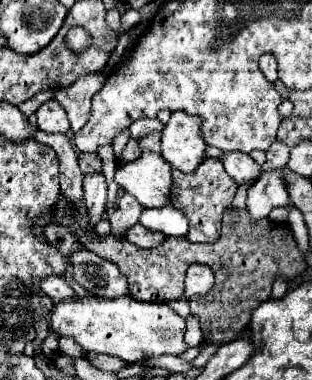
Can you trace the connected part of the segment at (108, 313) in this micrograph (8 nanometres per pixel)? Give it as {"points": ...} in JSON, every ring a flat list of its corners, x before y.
{"points":[[129,295,119,299,85,297,85,299,57,303,51,313,51,329,57,335,73,337,85,351,113,355,127,363,137,363,143,357,159,357,165,353,181,355,187,349,183,341,183,335,185,335,183,317,179,317,165,303,161,305,145,303]]}

